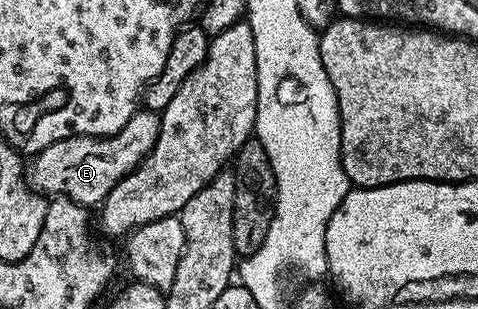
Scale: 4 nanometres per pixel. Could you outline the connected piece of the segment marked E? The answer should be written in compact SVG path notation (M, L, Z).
M138 109L126 125L113 135L97 137L79 135L62 141L54 141L46 149L42 149L31 160L26 171L26 179L35 190L48 197L73 199L83 207L95 208L104 202L104 198L131 171L140 166L142 160L154 149L156 138L160 132L160 116L155 111Z

